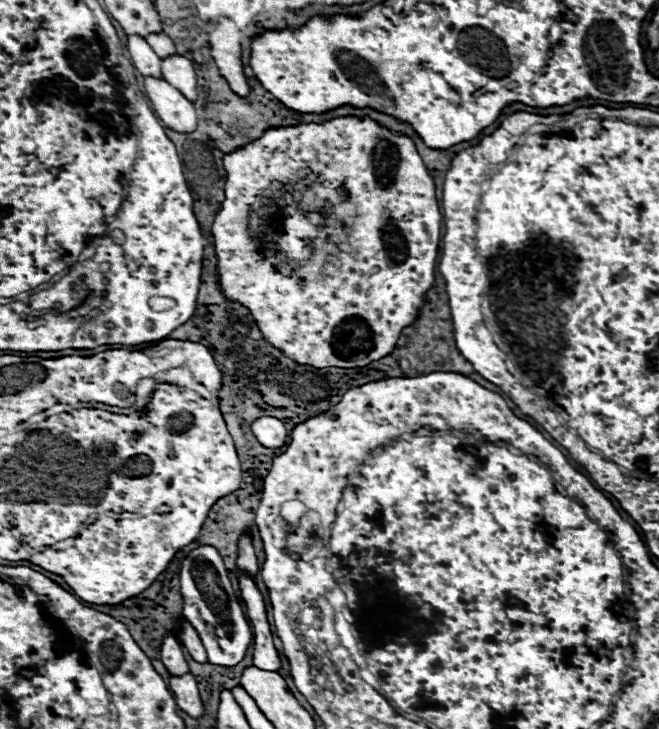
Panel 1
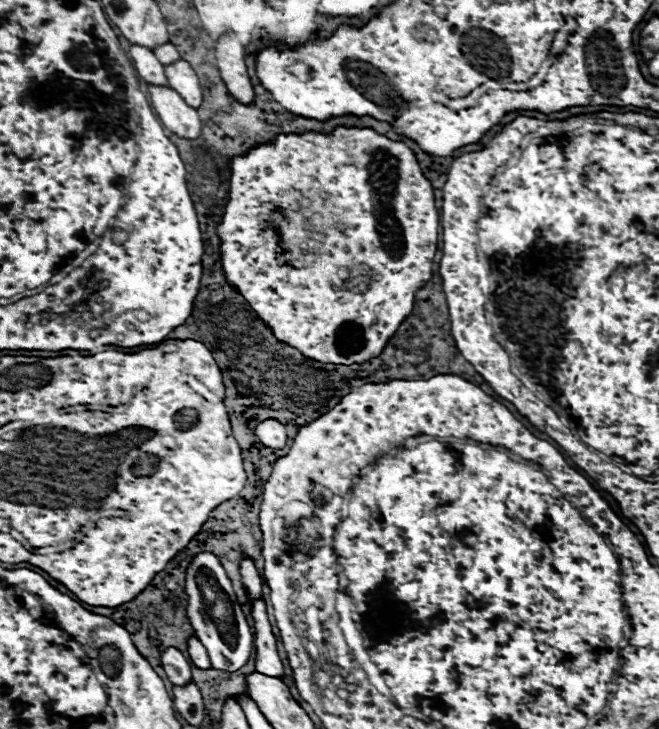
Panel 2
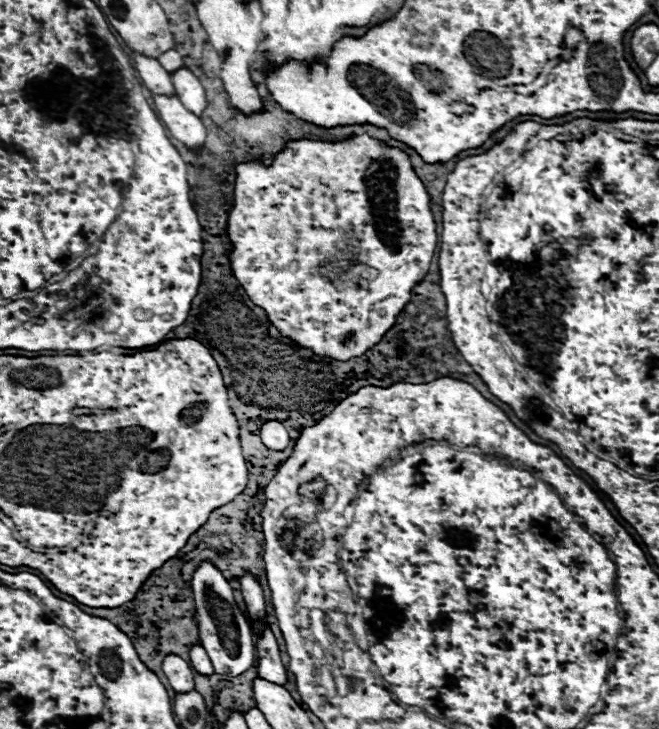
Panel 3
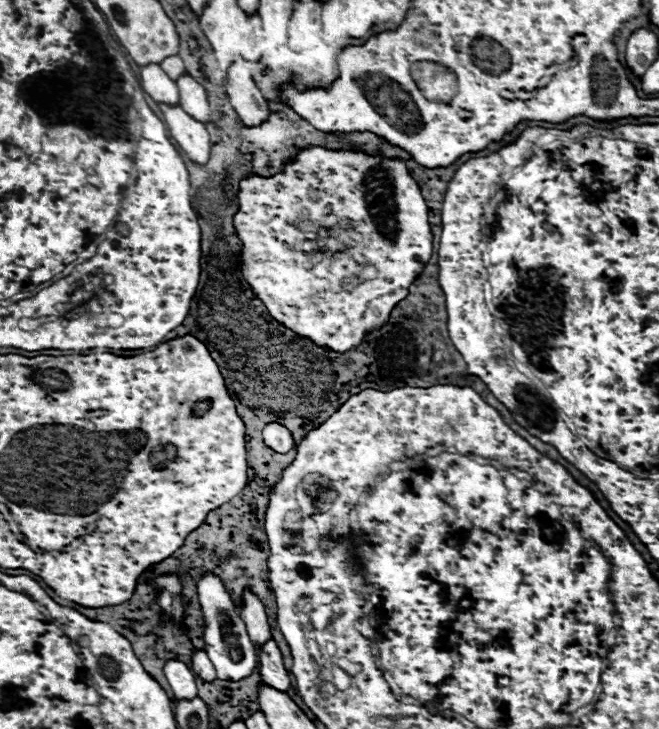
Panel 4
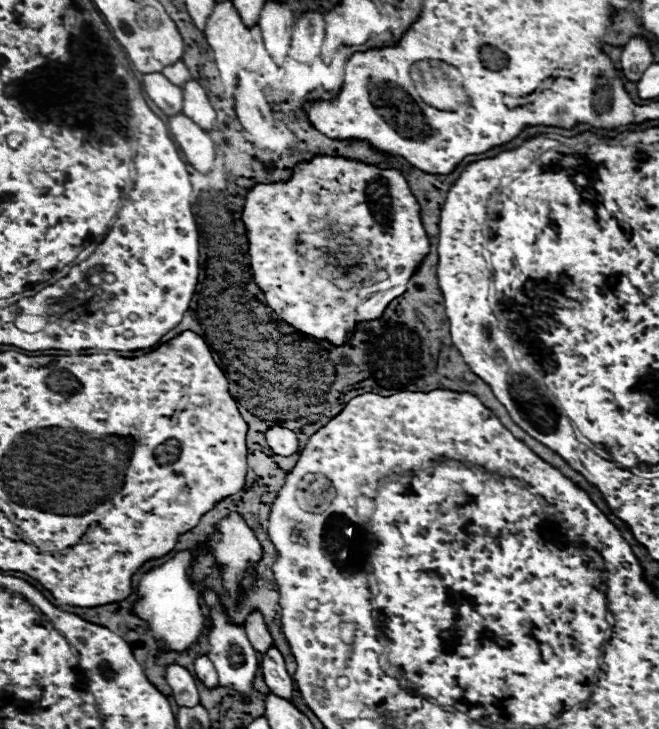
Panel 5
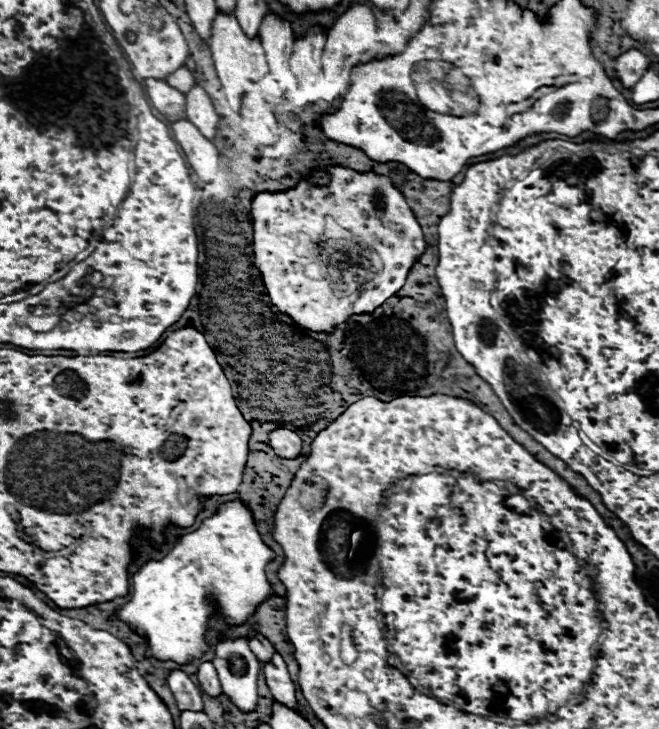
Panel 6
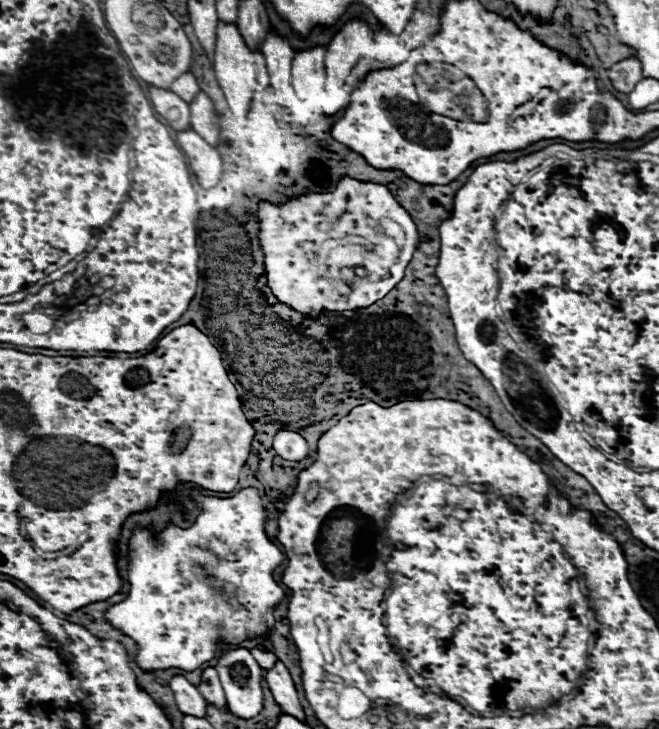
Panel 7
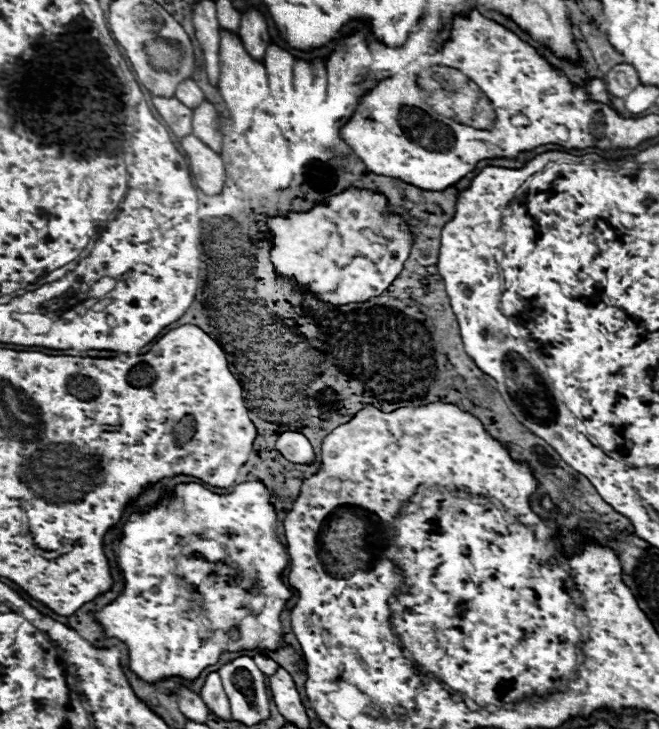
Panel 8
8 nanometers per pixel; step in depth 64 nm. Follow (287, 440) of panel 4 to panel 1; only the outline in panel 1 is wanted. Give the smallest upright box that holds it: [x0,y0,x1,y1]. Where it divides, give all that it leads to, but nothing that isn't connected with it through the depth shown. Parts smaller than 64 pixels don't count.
[252,416,288,448]

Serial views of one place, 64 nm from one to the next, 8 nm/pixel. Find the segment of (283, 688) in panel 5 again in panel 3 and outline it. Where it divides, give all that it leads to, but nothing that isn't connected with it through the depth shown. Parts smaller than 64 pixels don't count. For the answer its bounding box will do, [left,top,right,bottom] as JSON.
[256,626,288,686]

